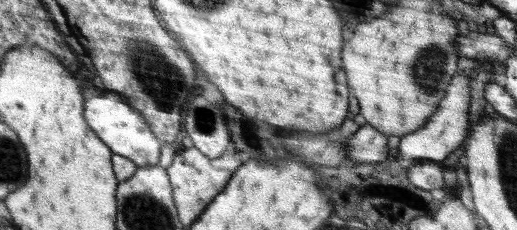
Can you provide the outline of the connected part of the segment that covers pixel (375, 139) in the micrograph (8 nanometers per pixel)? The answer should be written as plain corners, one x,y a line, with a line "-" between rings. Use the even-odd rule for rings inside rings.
368,123
347,139
347,158
352,165
373,164
388,158
388,136

